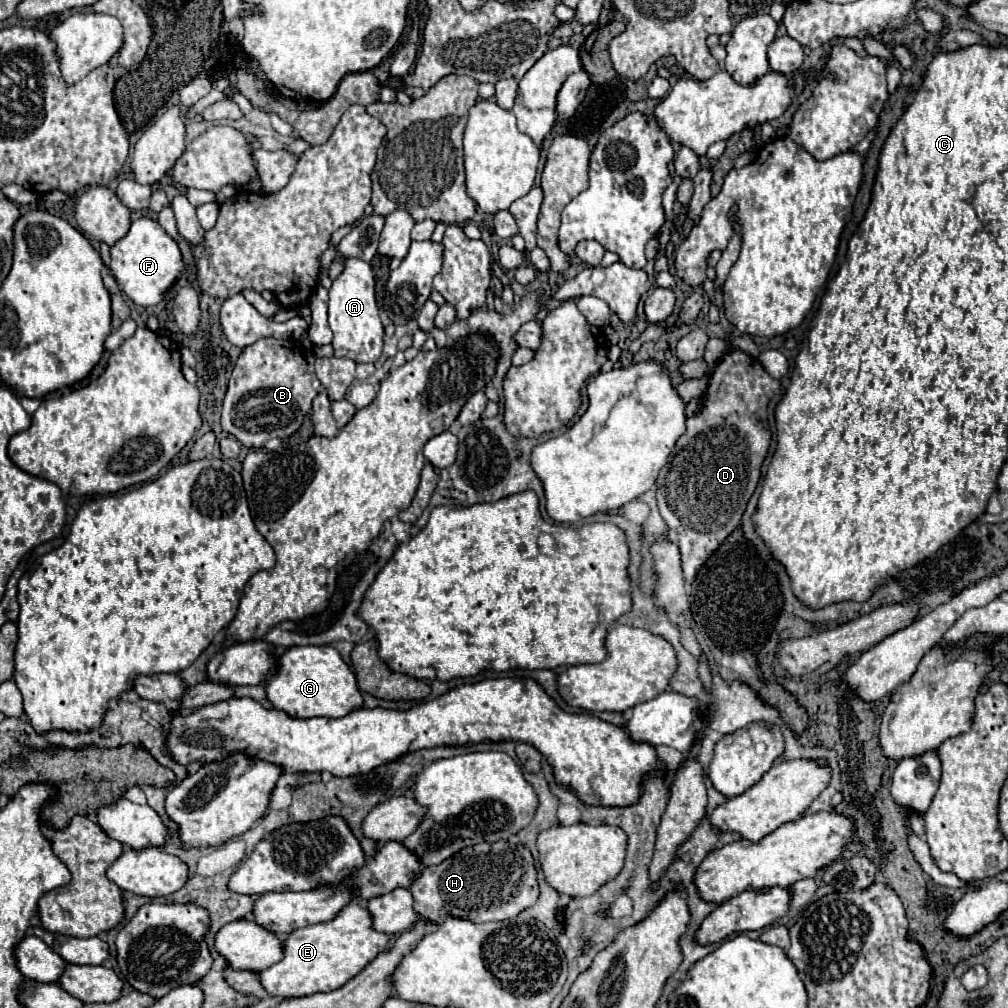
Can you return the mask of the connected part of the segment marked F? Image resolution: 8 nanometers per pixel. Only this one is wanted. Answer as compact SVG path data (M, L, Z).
M140 217L132 221L130 231L116 245L110 247L112 255L112 275L118 281L118 287L136 303L136 305L158 305L164 299L164 293L176 283L184 271L182 253L178 243L158 225L158 221Z

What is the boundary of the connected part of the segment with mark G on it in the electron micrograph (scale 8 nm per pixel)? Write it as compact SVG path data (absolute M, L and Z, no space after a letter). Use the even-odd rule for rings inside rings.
M332 645L290 647L280 659L278 669L266 683L268 701L274 709L282 709L290 717L344 717L364 705L356 685L354 671L344 663Z

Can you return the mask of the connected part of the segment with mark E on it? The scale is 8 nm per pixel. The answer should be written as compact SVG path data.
M352 901L330 923L316 923L292 931L284 943L284 959L258 975L270 995L304 997L320 991L334 991L356 977L382 949L386 949L388 941L390 935L372 929L370 911Z

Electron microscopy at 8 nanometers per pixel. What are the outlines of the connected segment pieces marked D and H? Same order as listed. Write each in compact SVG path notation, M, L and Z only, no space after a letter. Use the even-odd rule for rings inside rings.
M744 351L726 353L710 375L700 413L686 421L686 433L676 441L674 453L658 475L656 499L660 515L678 539L678 547L682 553L682 569L688 581L694 581L698 569L704 565L708 555L718 549L718 545L740 525L746 503L760 481L760 469L768 455L772 439L772 431L768 429L766 419L768 403L780 391L780 381L770 377L758 359L746 355Z
M496 841L492 845L482 843L482 845L472 845L470 849L458 851L454 857L448 857L440 865L430 865L422 871L418 879L410 885L410 891L414 895L414 909L420 913L420 917L442 923L446 915L460 917L460 919L470 919L474 923L484 923L484 921L504 921L516 917L520 911L528 909L538 901L540 889L538 889L538 875L534 867L532 853L526 845L518 843L512 845L508 841Z

